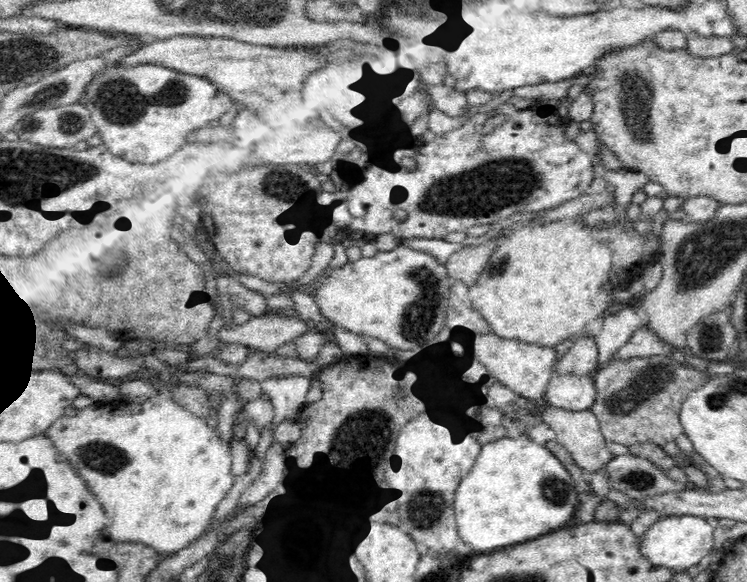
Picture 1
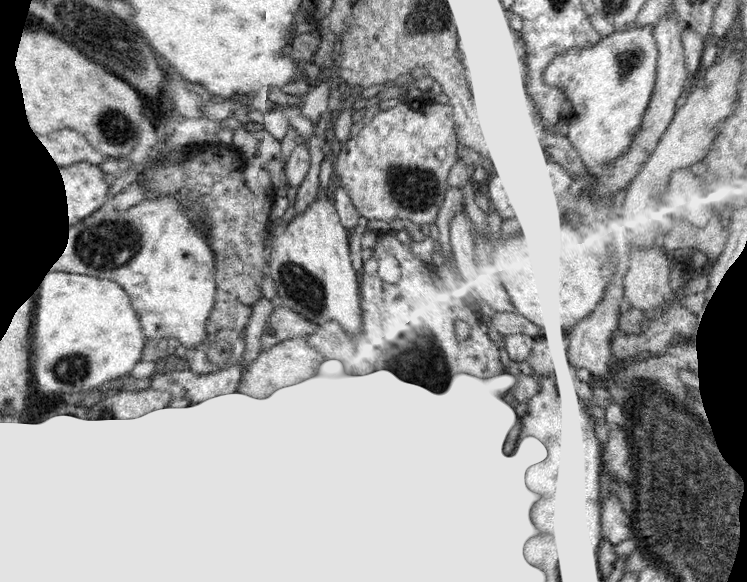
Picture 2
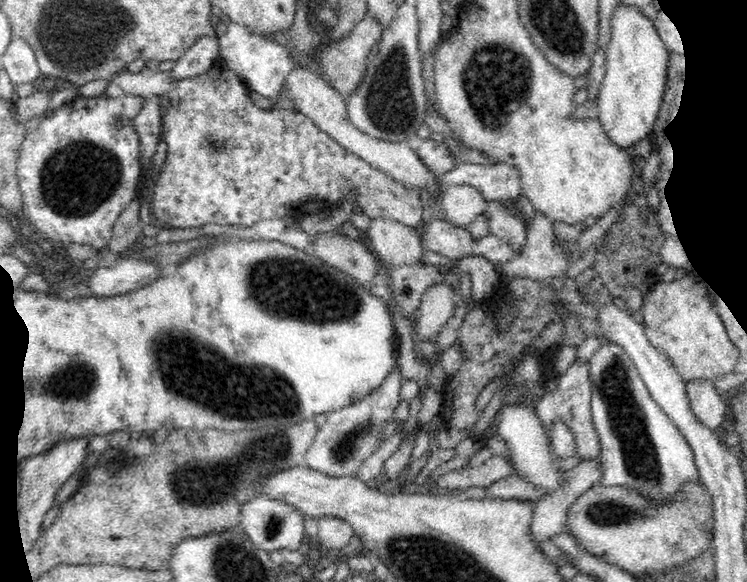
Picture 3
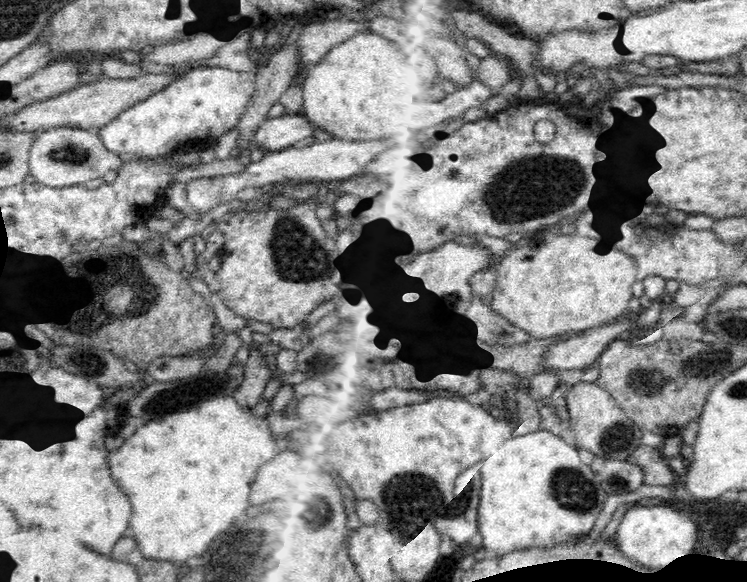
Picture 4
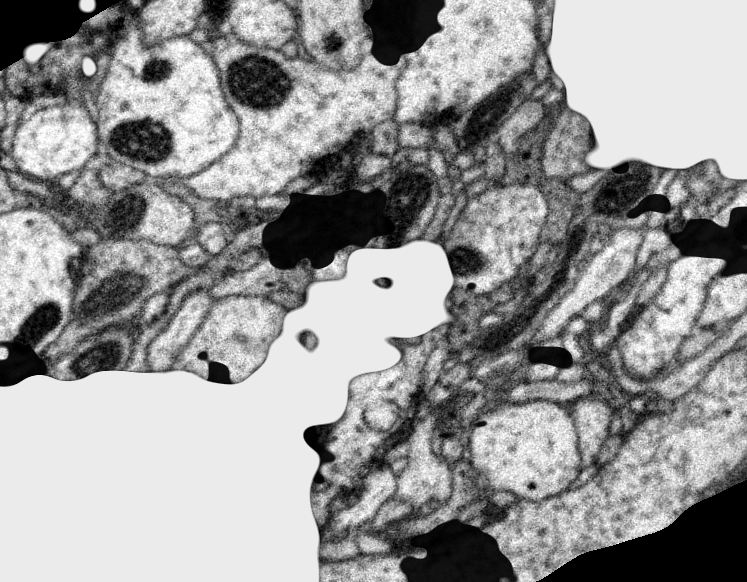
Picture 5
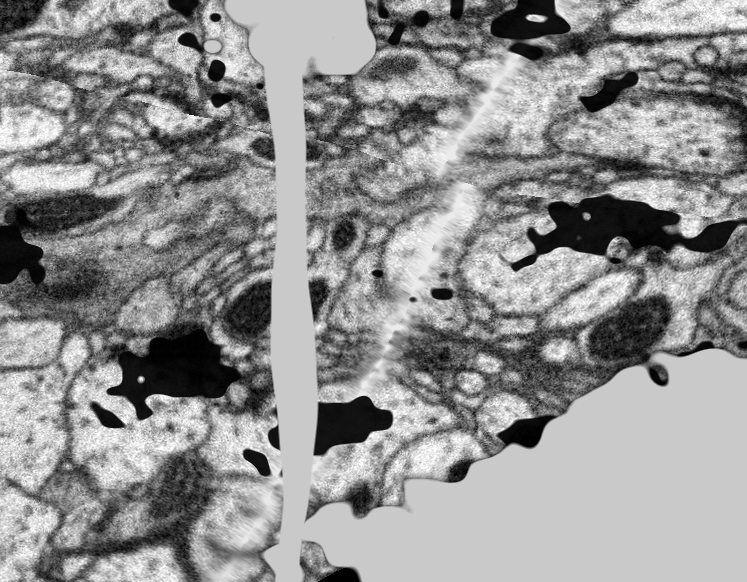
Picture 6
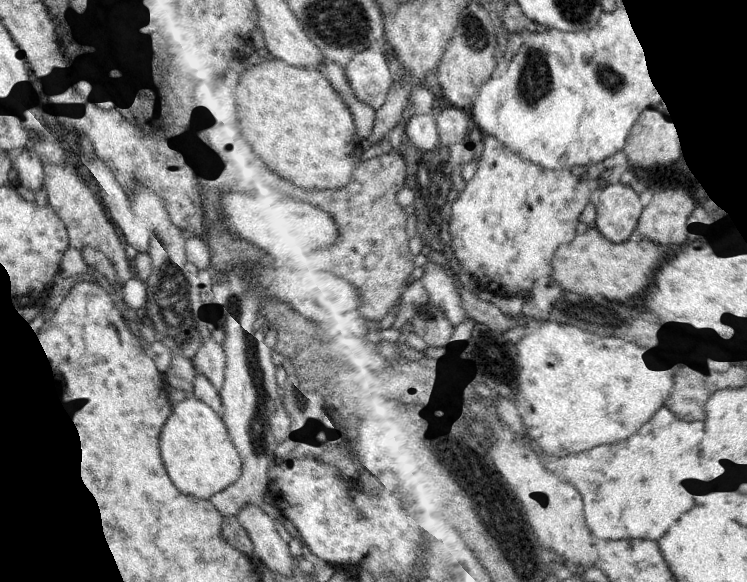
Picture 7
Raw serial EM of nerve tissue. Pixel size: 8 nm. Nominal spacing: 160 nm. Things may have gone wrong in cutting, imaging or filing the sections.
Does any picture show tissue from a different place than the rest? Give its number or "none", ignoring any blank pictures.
3

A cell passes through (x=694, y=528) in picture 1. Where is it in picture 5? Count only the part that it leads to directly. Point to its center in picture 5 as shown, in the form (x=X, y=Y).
(x=52, y=142)

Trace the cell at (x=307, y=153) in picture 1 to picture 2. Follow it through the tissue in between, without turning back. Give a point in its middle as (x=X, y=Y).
(x=460, y=242)

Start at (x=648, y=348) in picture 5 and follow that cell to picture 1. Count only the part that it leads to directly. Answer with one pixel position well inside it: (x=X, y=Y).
(x=145, y=110)

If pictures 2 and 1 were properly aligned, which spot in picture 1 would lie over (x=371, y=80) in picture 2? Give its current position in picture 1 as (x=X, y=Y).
(x=213, y=286)

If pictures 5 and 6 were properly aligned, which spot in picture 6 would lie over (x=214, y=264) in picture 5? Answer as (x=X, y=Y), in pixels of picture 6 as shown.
(x=494, y=358)

